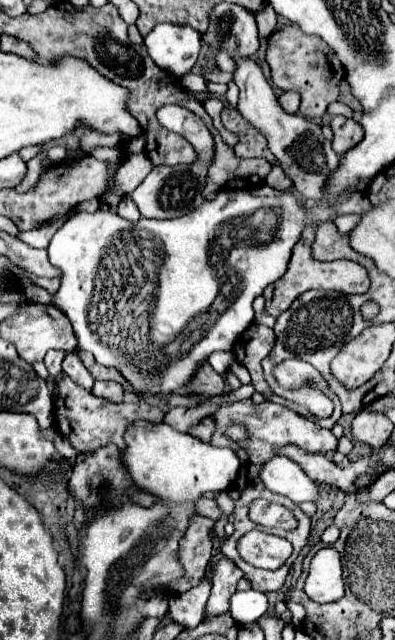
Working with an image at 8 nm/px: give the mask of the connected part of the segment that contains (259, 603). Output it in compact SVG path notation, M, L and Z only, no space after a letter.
M237 590L231 596L231 616L239 624L257 622L267 612L267 608L269 608L269 602L267 602L267 596L263 592Z

